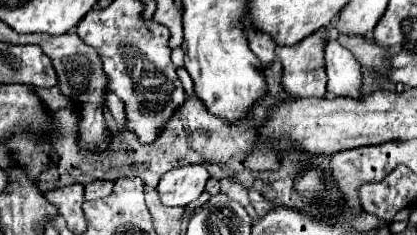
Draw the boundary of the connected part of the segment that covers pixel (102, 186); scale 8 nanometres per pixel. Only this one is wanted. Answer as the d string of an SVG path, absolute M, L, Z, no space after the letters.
M93 181L89 185L85 185L85 199L103 199L111 193L113 189L113 181Z

